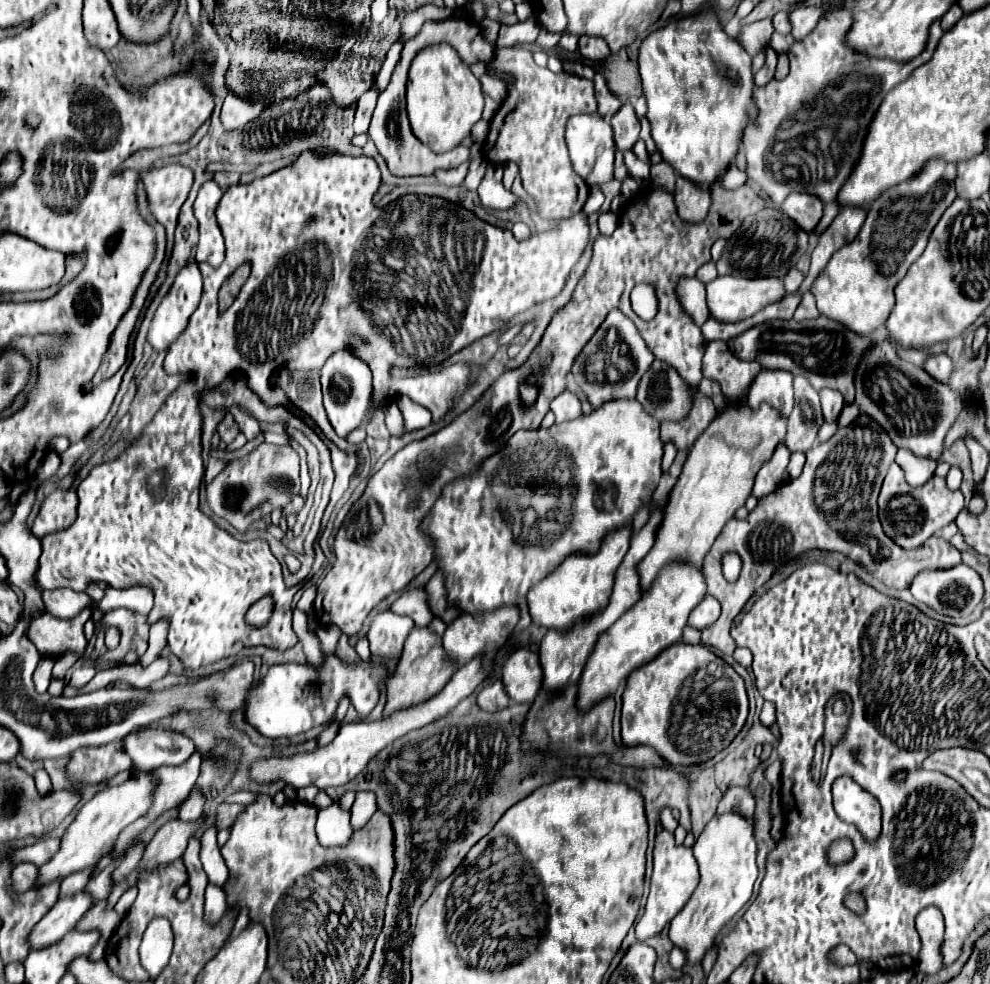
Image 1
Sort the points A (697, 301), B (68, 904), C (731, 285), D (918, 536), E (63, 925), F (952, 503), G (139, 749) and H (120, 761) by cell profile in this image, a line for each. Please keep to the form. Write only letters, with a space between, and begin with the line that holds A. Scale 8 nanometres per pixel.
A
B E
C
D F
G
H

